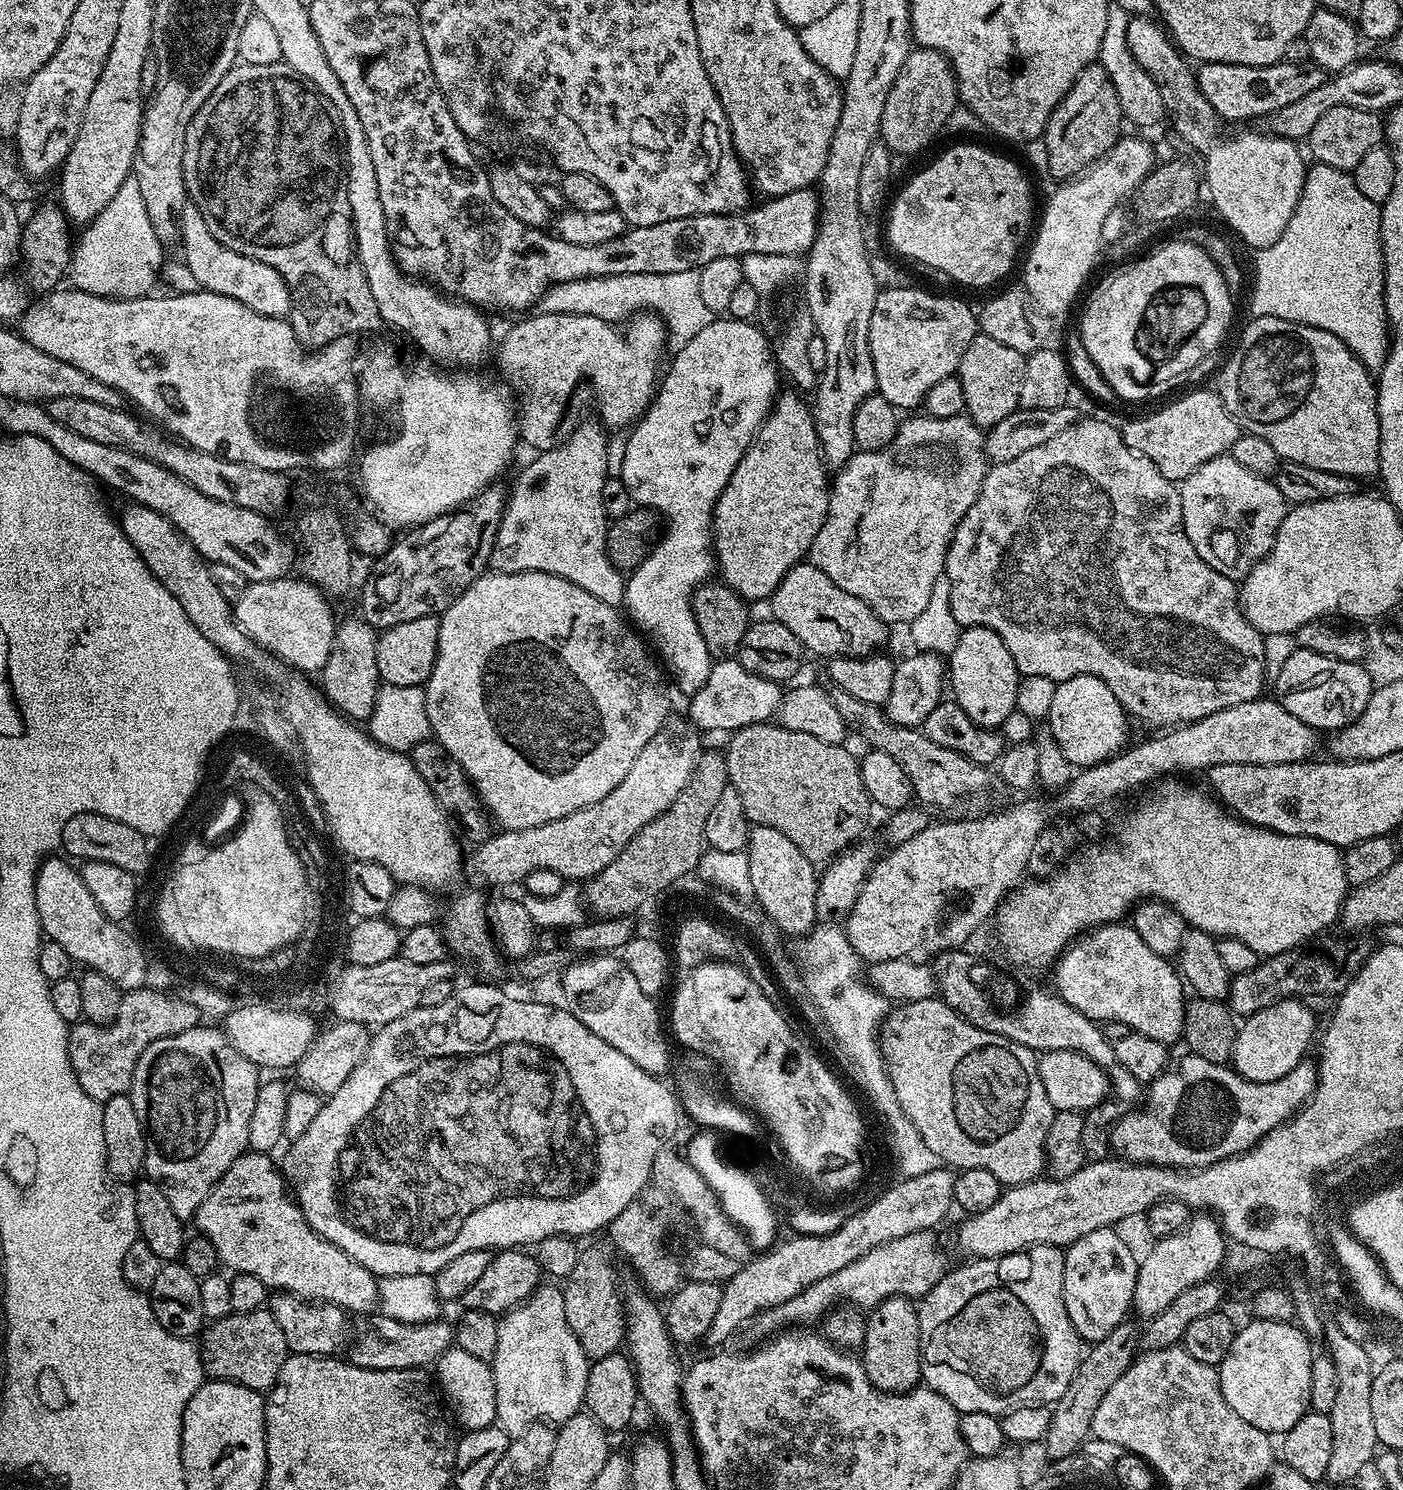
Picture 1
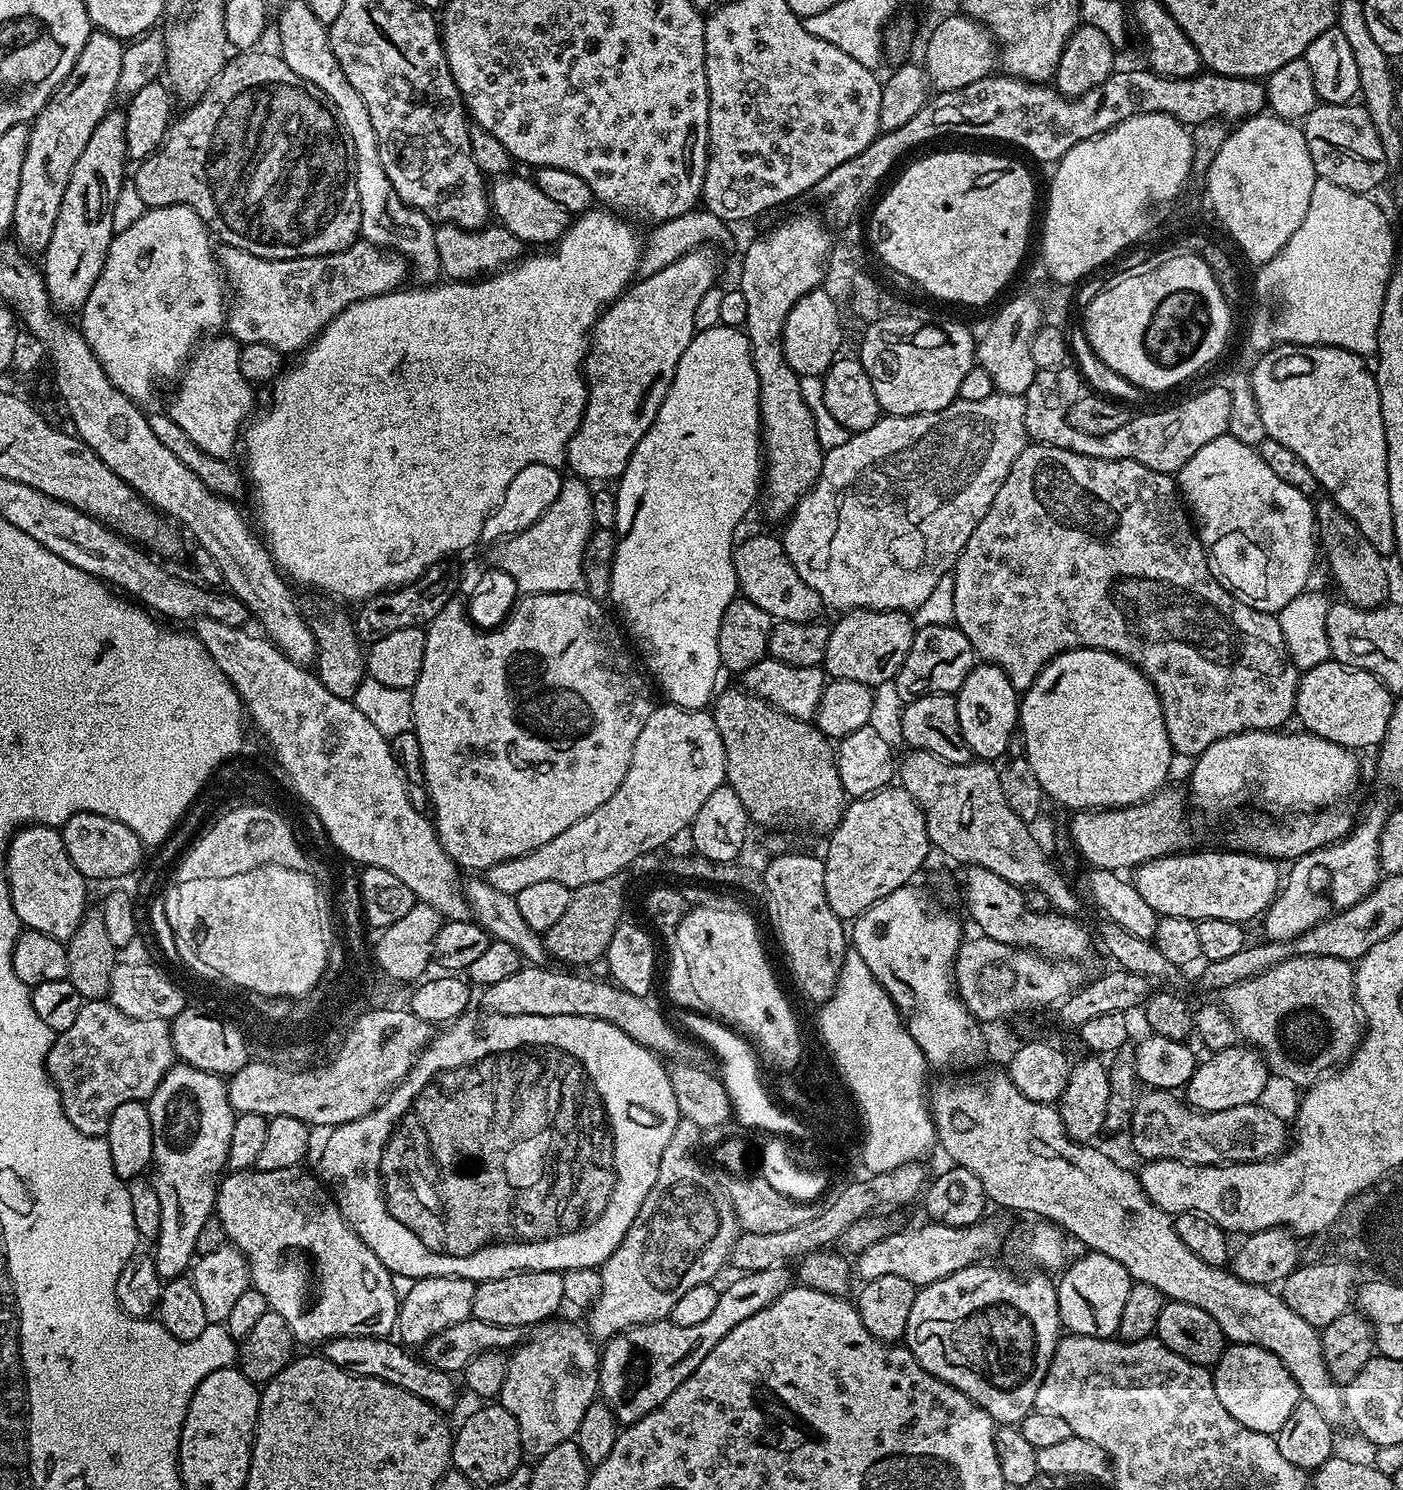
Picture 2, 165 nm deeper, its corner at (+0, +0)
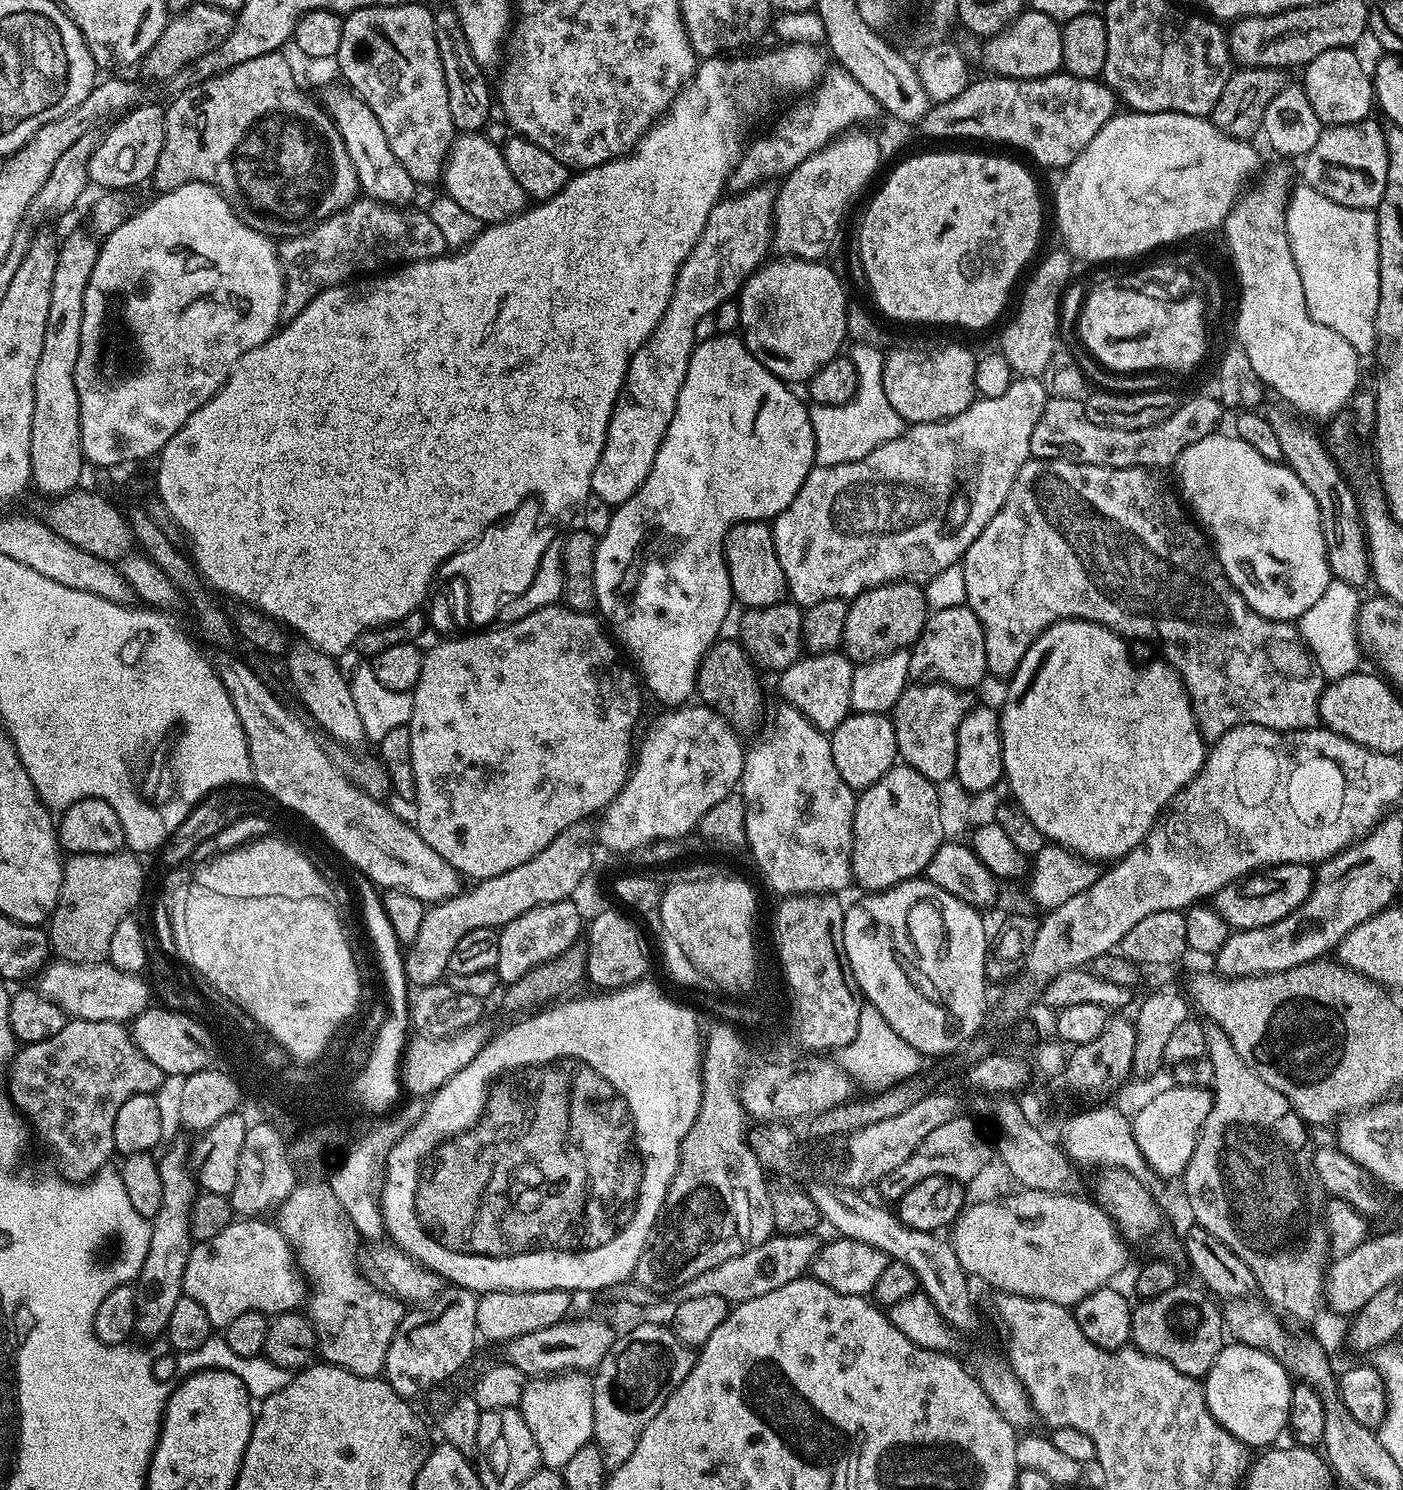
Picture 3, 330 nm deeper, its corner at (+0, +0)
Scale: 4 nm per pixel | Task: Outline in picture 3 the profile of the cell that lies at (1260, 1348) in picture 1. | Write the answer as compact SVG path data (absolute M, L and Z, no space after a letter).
M1225 1343L1214 1366L1203 1377L1206 1406L1210 1414L1252 1450L1264 1450L1275 1445L1280 1435L1285 1435L1290 1414L1290 1394L1293 1377L1268 1352L1254 1346Z

